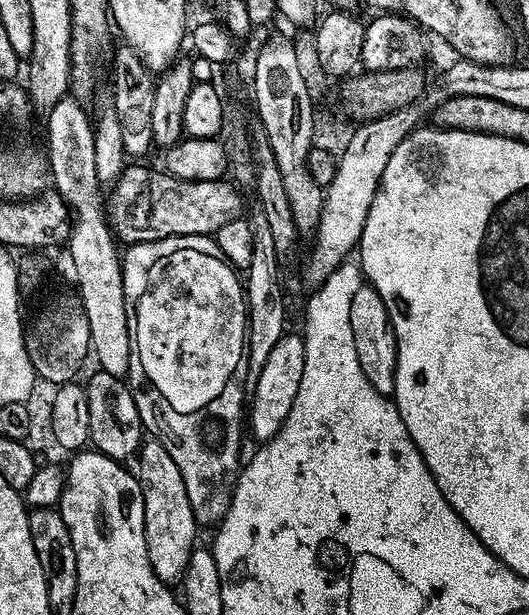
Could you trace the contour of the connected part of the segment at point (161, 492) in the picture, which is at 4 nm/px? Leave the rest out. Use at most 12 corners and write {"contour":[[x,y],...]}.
{"contour":[[162,443],[138,451],[146,552],[158,580],[183,583],[198,527]]}

